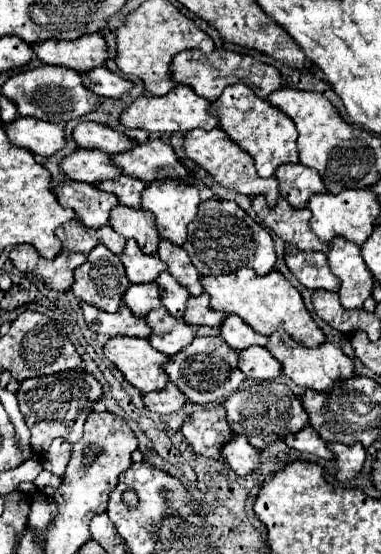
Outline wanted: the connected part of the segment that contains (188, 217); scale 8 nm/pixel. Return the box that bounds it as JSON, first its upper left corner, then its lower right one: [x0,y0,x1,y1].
[142,182,198,246]

